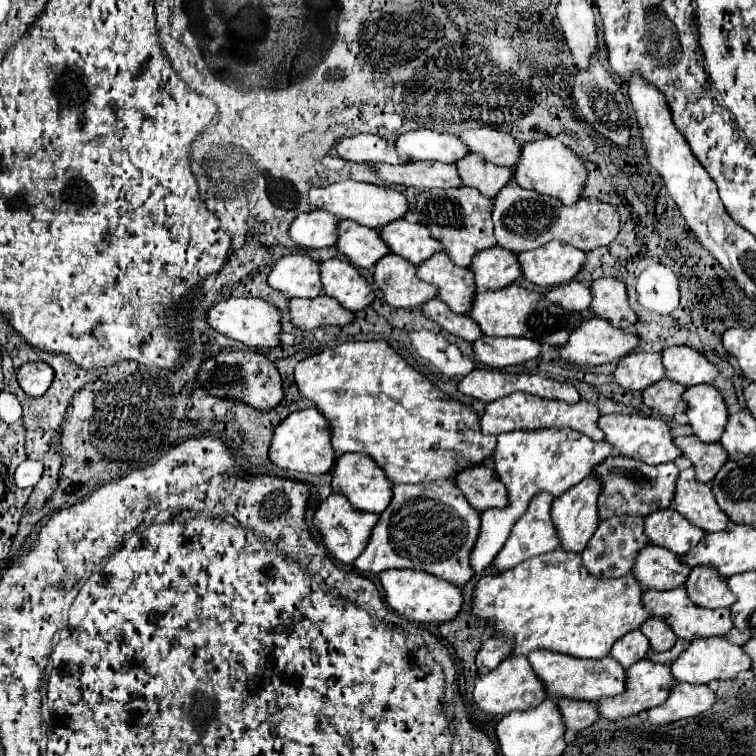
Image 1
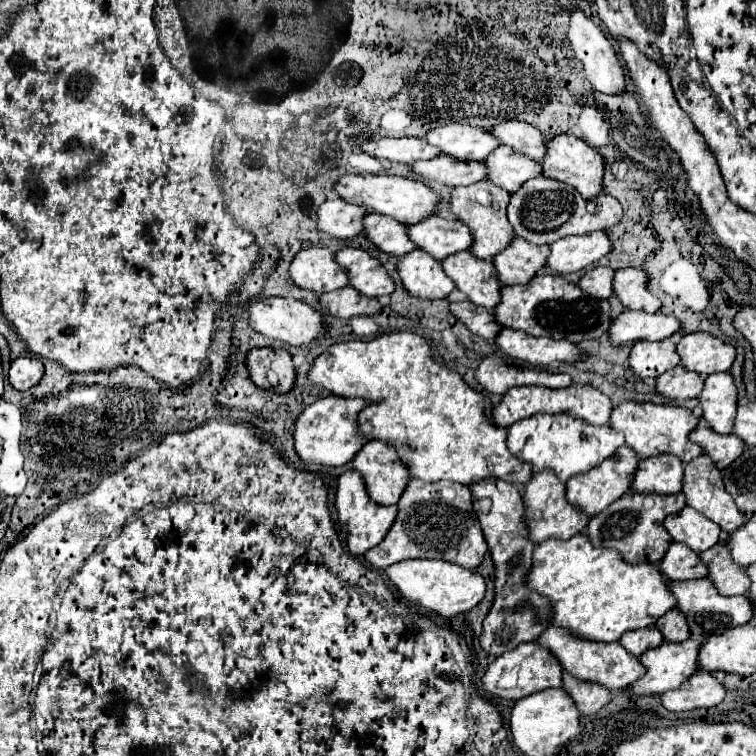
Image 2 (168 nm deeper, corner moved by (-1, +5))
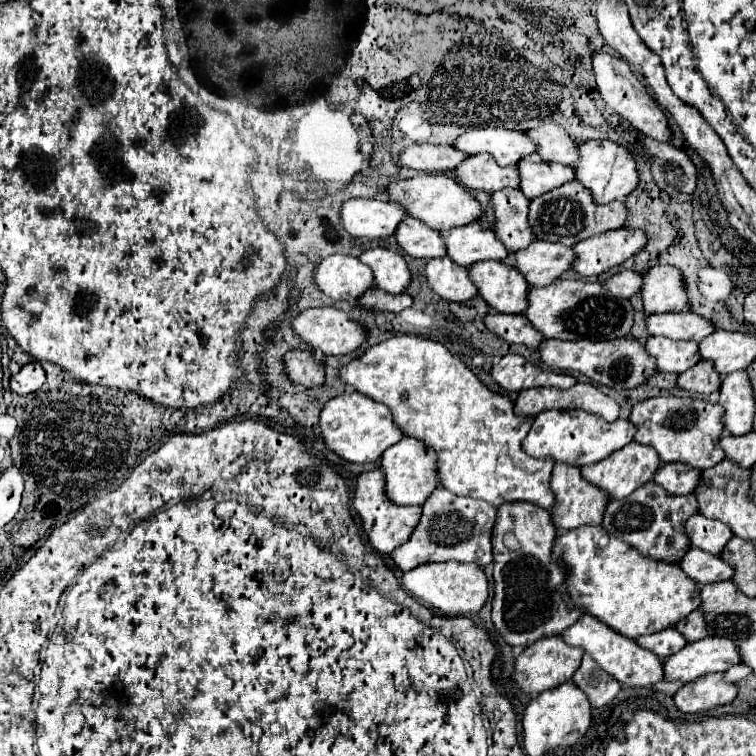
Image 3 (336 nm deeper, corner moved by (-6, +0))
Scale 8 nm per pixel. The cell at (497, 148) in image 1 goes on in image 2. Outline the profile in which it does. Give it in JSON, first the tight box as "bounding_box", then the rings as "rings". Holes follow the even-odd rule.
{"bounding_box":[491,120,545,162],"rings":[[[509,120],[493,126],[491,134],[499,140],[499,144],[507,144],[517,150],[517,154],[525,154],[537,162],[545,156],[545,136],[531,124]]]}

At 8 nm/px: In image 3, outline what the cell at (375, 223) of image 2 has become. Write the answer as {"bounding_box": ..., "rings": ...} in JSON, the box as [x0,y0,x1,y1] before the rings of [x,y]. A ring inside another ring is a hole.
{"bounding_box":[396,217,446,259],"rings":[[[406,217],[398,229],[396,239],[400,247],[416,259],[432,259],[446,255],[446,245],[442,243],[442,233],[426,227],[420,219]]]}

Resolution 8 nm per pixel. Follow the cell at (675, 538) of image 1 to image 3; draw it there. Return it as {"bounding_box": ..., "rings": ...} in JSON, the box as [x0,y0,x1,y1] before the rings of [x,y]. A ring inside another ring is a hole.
{"bounding_box":[686,515,732,555],"rings":[[[692,515],[686,523],[686,531],[690,535],[692,547],[704,549],[704,551],[714,553],[714,555],[720,555],[724,545],[732,537],[732,531],[726,523],[706,519],[704,515]]]}

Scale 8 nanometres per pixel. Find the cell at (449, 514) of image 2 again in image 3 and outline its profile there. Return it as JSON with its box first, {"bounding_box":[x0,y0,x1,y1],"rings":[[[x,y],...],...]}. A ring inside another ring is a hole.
{"bounding_box":[392,489,496,571],"rings":[[[436,489],[422,505],[422,519],[412,533],[412,539],[392,551],[392,561],[398,569],[410,571],[430,561],[462,561],[486,567],[492,563],[492,525],[496,523],[496,507],[486,501],[458,497],[446,489]],[[476,515],[494,519],[490,525],[480,525]]]}

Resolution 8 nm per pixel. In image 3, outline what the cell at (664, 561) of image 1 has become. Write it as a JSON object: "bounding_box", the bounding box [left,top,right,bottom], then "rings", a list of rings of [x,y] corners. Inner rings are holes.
{"bounding_box":[680,549,734,585],"rings":[[[690,549],[680,561],[682,571],[700,585],[728,581],[734,575],[734,567],[722,561],[718,555],[710,555],[702,549]]]}

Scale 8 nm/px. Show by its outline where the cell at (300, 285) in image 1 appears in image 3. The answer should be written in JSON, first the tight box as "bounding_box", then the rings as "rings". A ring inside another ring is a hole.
{"bounding_box":[314,255,374,301],"rings":[[[348,255],[326,257],[314,273],[316,285],[332,299],[354,301],[374,287],[374,275],[360,259]]]}

